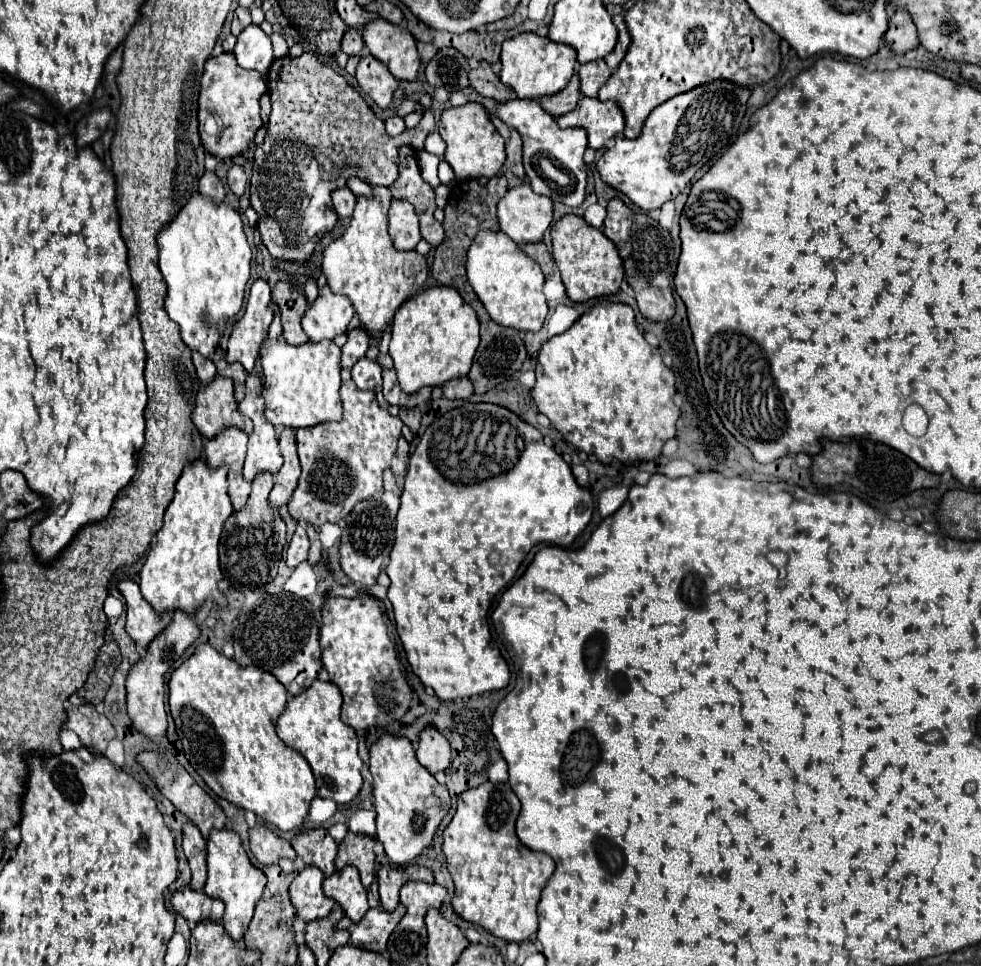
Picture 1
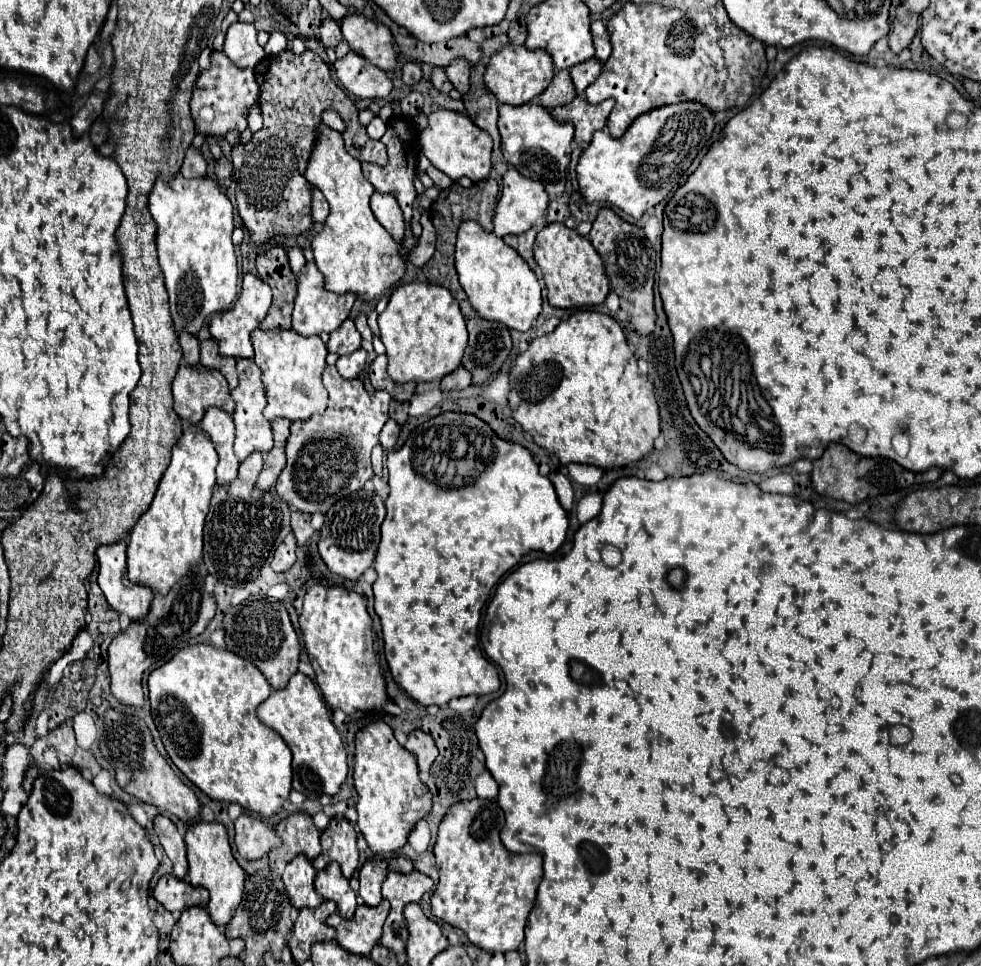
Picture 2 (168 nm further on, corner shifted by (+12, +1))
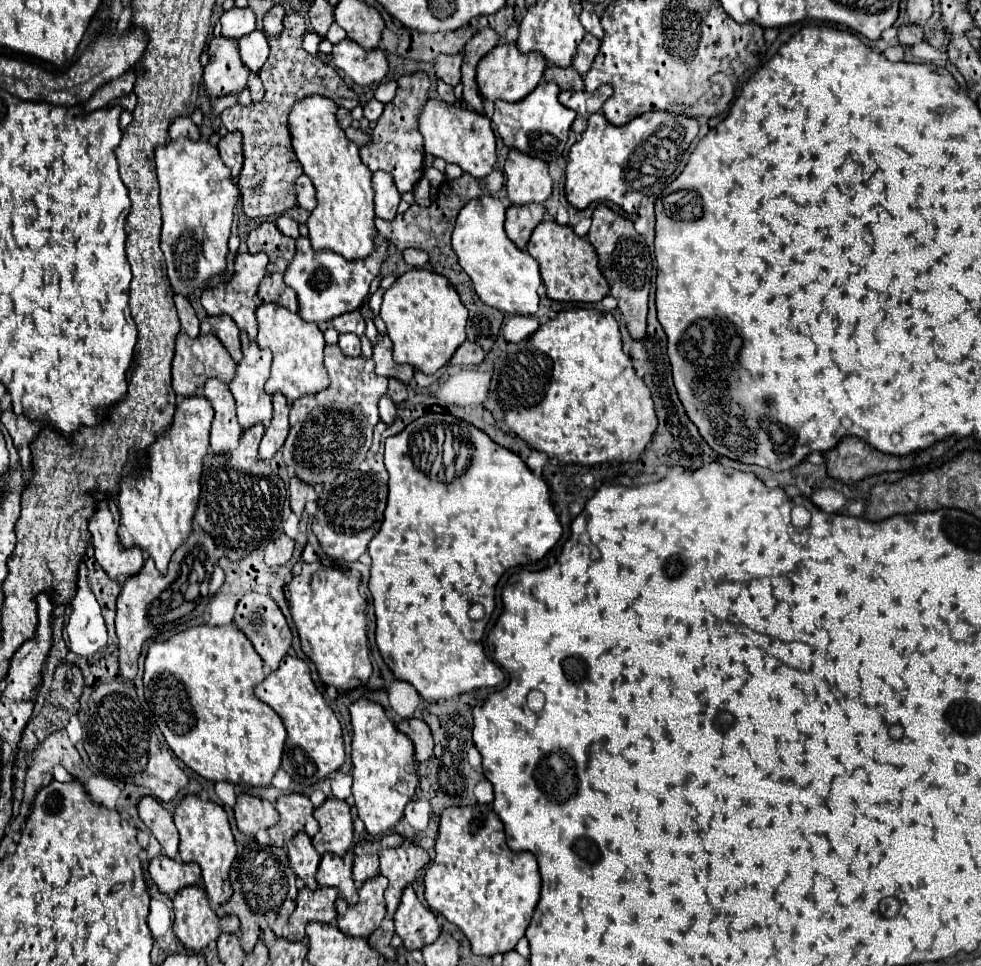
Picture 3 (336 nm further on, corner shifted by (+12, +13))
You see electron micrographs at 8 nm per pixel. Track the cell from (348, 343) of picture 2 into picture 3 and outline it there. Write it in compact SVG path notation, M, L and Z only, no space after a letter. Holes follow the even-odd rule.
M350 311L350 313L344 313L336 319L332 319L332 325L336 327L338 333L356 333L358 337L364 333L366 329L366 321L364 317L360 315L360 311Z

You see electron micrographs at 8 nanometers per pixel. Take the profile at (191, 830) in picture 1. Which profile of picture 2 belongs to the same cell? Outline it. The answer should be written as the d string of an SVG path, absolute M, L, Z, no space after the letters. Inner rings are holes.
M158 815L154 819L154 829L156 829L158 837L160 837L160 843L162 843L164 851L166 851L166 855L174 863L174 875L178 879L184 879L188 875L186 841L184 841L184 837L178 833L176 825L166 815Z

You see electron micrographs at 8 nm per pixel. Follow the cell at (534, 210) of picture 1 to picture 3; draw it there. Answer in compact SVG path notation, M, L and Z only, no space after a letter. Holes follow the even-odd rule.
M510 149L506 163L506 191L514 205L544 203L552 193L552 177L548 173L548 163L530 155Z

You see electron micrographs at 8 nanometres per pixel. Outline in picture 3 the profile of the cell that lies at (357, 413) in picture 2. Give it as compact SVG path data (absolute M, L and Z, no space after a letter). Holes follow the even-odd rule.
M326 345L324 349L324 365L330 375L330 387L308 397L310 401L294 401L290 405L290 433L284 441L282 453L284 461L296 473L304 483L318 485L318 483L328 483L334 481L342 471L356 471L358 465L366 459L366 453L372 443L372 429L380 421L378 417L378 399L382 393L386 393L388 387L388 377L380 377L374 373L374 361L360 355L360 357L346 357L338 345Z

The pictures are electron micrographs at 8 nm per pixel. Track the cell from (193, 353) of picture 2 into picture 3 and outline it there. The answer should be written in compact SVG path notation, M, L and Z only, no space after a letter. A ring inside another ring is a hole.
M180 293L174 295L174 303L176 303L176 309L178 309L178 317L180 317L180 323L182 323L182 329L190 335L190 337L196 337L198 335L198 317L192 309L192 305L188 303L188 299Z

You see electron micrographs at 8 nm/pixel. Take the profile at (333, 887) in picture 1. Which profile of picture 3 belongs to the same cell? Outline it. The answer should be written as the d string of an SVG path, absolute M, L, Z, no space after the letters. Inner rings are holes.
M334 853L322 855L316 881L318 885L324 885L324 887L336 887L350 905L358 901L358 889L352 881L352 871L342 863L342 857Z

